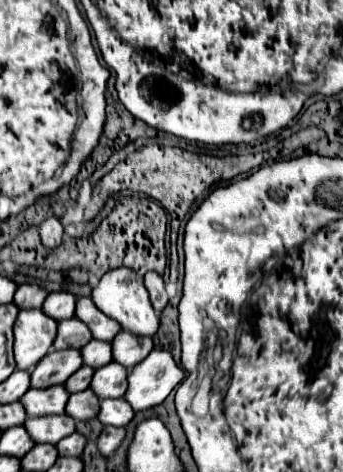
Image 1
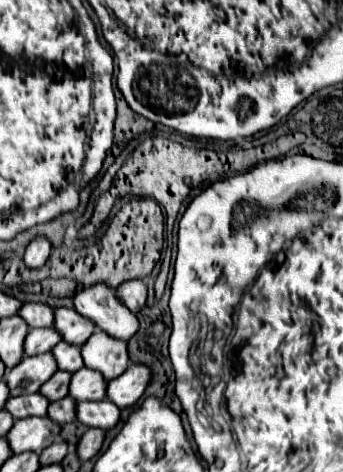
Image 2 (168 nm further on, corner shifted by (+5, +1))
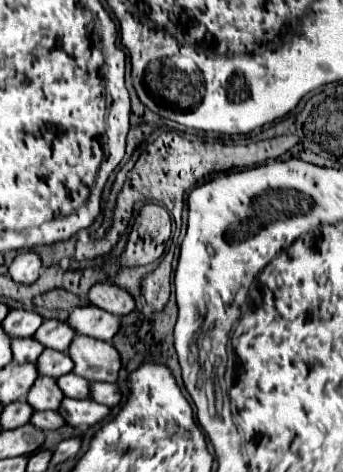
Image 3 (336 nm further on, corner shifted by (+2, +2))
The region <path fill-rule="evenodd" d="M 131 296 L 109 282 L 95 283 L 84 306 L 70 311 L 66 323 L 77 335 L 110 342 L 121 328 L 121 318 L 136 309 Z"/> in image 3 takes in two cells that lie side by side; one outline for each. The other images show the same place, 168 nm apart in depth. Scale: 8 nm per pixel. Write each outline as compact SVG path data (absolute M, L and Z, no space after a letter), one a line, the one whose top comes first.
M98 282L93 284L88 293L86 303L94 305L107 313L123 318L131 311L134 311L135 304L132 295L109 282Z
M85 303L75 307L67 317L68 325L77 335L91 337L93 340L110 342L121 328L121 318L103 309Z

